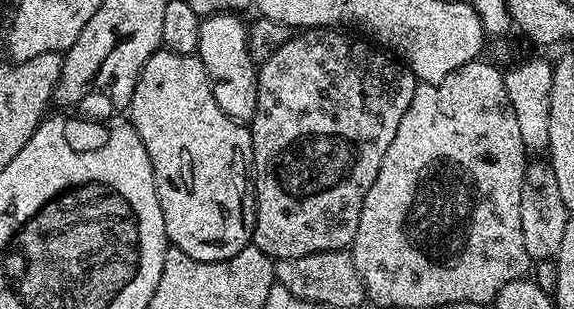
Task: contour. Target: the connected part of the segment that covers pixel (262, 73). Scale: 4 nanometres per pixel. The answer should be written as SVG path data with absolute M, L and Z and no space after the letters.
M335 27L296 32L257 69L257 111L249 122L255 190L253 244L274 259L293 259L355 244L365 195L381 171L381 159L397 135L401 115L413 103L417 78L410 68L382 48L346 35Z

